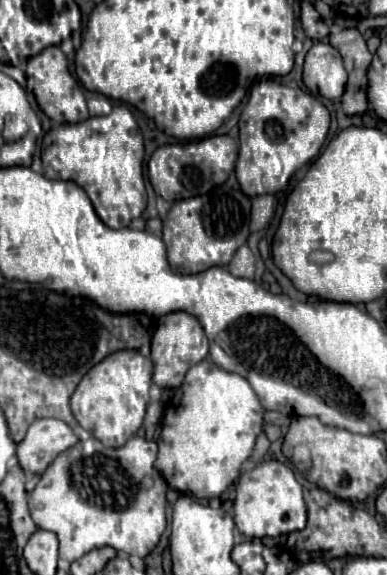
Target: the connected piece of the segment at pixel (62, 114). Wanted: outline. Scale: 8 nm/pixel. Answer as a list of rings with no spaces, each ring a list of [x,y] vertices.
[[[49,46],[43,50],[43,54],[37,54],[35,58],[29,58],[25,71],[28,82],[35,81],[33,93],[41,110],[53,120],[53,122],[83,122],[89,118],[85,96],[77,80],[69,74],[69,64],[65,54],[59,50],[59,46]]]

